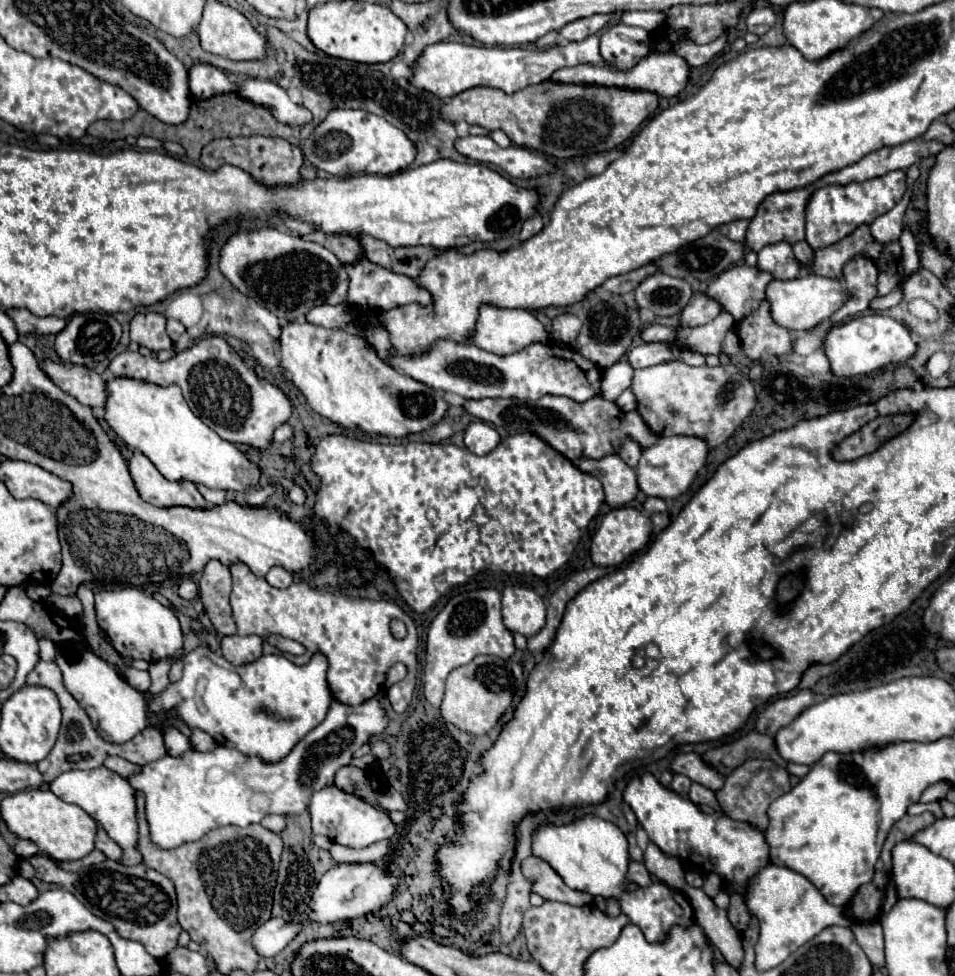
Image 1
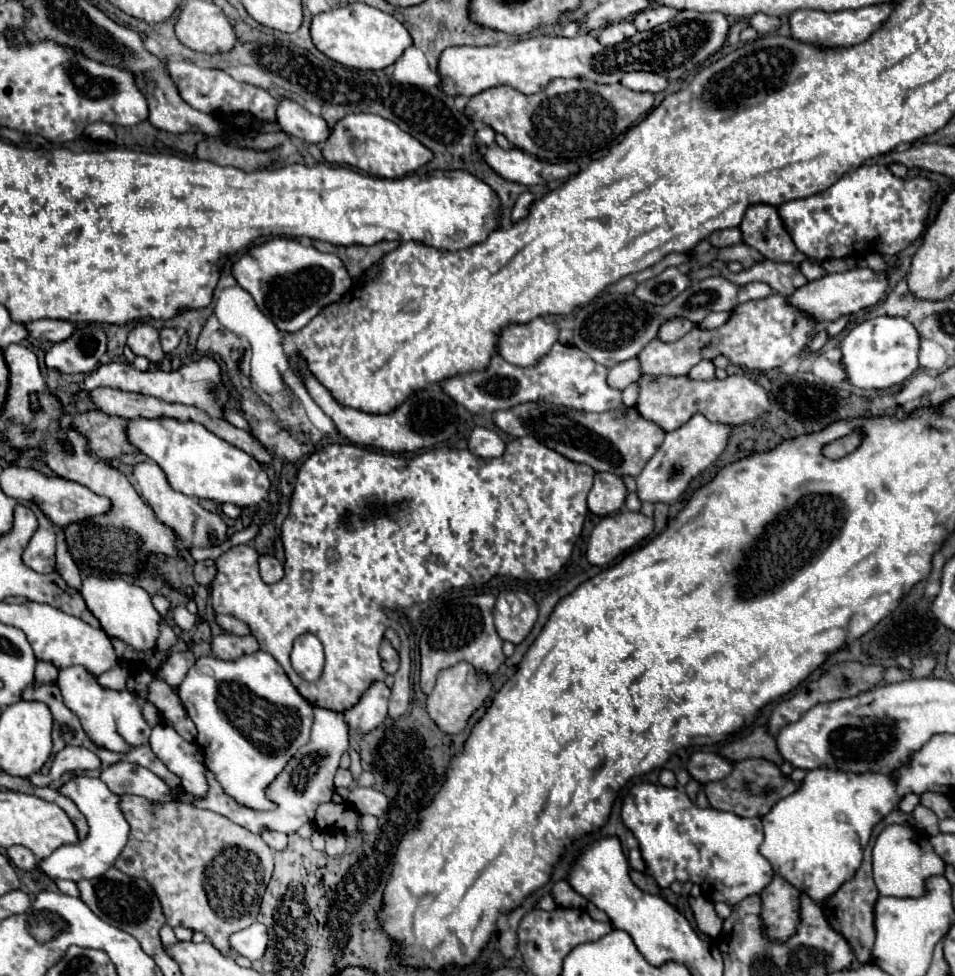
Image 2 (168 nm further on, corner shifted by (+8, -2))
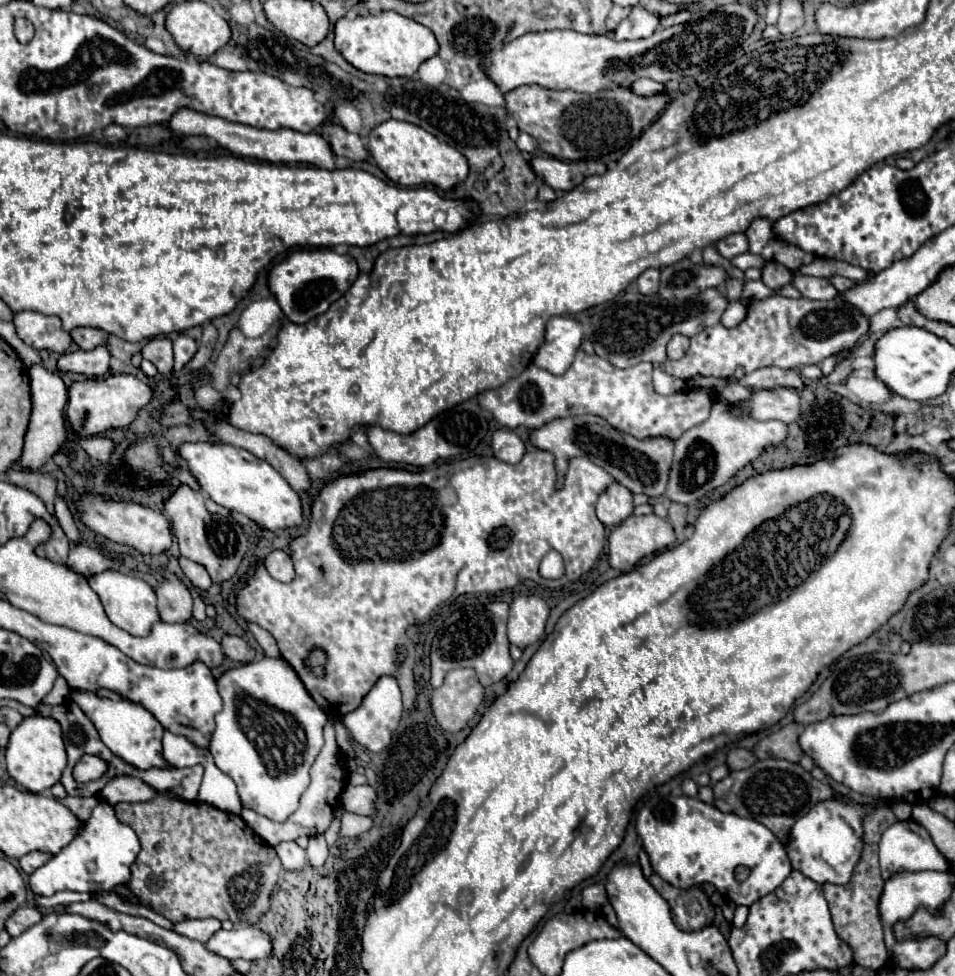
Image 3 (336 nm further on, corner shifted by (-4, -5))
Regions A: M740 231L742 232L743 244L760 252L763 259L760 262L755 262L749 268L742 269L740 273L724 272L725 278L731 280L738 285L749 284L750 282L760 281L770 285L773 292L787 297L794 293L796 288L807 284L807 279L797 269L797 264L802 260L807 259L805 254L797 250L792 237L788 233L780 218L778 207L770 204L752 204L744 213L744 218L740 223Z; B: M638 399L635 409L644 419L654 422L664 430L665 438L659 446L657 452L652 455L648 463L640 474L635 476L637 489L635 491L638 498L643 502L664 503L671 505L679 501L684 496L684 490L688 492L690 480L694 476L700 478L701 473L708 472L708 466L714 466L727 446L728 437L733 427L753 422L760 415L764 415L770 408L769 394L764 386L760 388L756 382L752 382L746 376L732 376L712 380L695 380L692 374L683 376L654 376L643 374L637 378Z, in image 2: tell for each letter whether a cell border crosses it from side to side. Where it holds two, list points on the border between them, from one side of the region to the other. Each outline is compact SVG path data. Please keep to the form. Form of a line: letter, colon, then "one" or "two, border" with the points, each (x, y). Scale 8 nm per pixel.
A: two, border (763, 259), (767, 257), (796, 265)
B: two, border (732, 427), (709, 420), (698, 412), (692, 415), (680, 427), (665, 433)

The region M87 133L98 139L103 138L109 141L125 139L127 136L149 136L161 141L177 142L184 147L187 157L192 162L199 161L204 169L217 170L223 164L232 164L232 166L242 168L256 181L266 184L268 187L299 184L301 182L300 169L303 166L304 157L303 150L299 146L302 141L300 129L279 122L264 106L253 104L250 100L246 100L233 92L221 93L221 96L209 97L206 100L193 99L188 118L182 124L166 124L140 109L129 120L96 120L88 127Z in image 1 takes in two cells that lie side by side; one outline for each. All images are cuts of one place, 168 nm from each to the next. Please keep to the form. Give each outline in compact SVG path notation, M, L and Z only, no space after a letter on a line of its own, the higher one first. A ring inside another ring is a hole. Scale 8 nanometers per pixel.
M233 92L221 93L221 96L209 97L206 100L193 99L188 118L182 124L166 124L140 109L129 120L96 120L88 127L87 133L98 139L103 138L109 141L125 139L127 136L149 136L161 141L177 142L184 147L187 157L192 162L198 162L204 147L212 140L219 138L262 135L282 138L295 145L299 145L302 141L300 129L296 126L288 126L288 124L279 122L264 106L253 104L250 100L246 100Z
M257 135L212 140L202 150L199 162L204 169L208 170L217 170L223 164L232 164L232 166L248 172L261 184L276 187L276 185L299 184L303 160L303 150L299 145L292 144L282 138Z

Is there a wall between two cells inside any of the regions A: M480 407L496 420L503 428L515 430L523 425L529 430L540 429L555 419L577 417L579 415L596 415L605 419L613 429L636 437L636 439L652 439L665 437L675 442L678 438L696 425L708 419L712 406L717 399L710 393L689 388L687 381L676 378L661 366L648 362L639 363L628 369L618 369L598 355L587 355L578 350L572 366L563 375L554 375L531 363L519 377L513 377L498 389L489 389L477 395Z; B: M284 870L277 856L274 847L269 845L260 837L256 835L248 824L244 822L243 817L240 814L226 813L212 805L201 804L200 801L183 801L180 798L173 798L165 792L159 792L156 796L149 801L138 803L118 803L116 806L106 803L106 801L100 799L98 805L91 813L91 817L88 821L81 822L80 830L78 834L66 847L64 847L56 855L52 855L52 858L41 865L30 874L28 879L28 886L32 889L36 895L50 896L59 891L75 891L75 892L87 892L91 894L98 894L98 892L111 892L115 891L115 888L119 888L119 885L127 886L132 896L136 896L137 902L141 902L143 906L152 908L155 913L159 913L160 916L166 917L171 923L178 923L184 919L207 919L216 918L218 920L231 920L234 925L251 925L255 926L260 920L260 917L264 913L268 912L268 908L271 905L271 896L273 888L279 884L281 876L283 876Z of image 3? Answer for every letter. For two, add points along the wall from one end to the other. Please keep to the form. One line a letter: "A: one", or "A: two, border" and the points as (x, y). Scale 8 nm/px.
A: two, border (654, 365), (652, 368), (652, 386), (659, 393), (665, 395), (672, 394), (687, 388)
B: two, border (113, 806), (115, 816), (135, 832), (140, 844), (140, 850), (130, 865), (127, 885)

